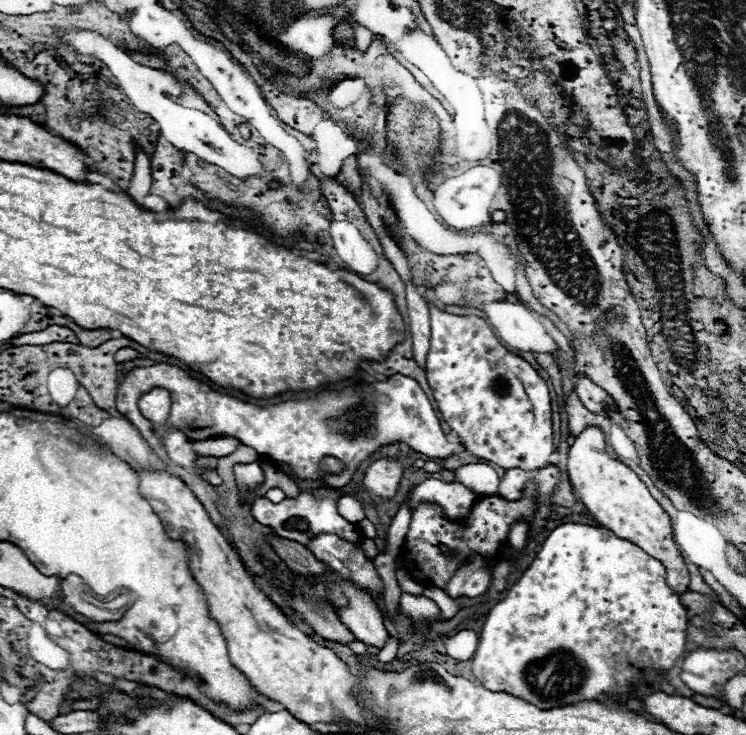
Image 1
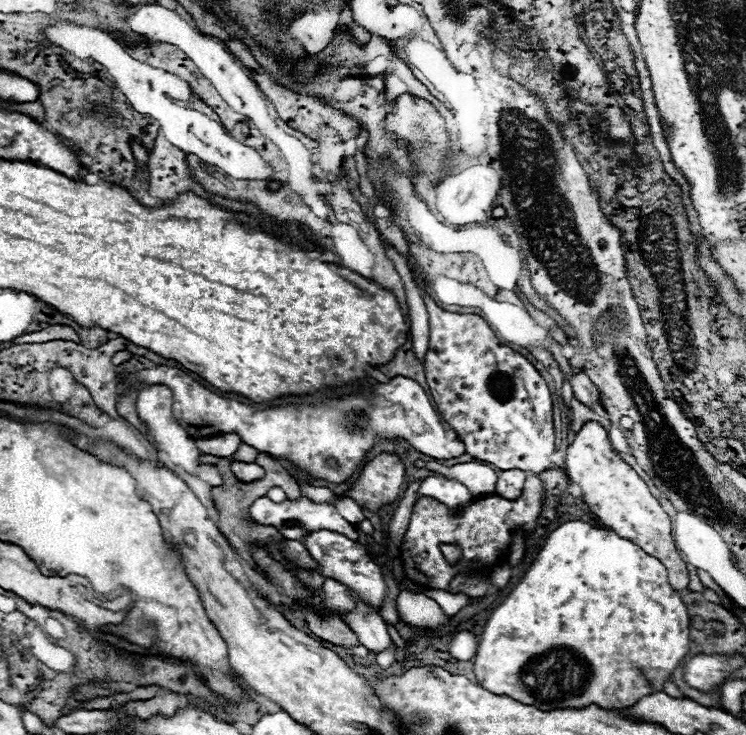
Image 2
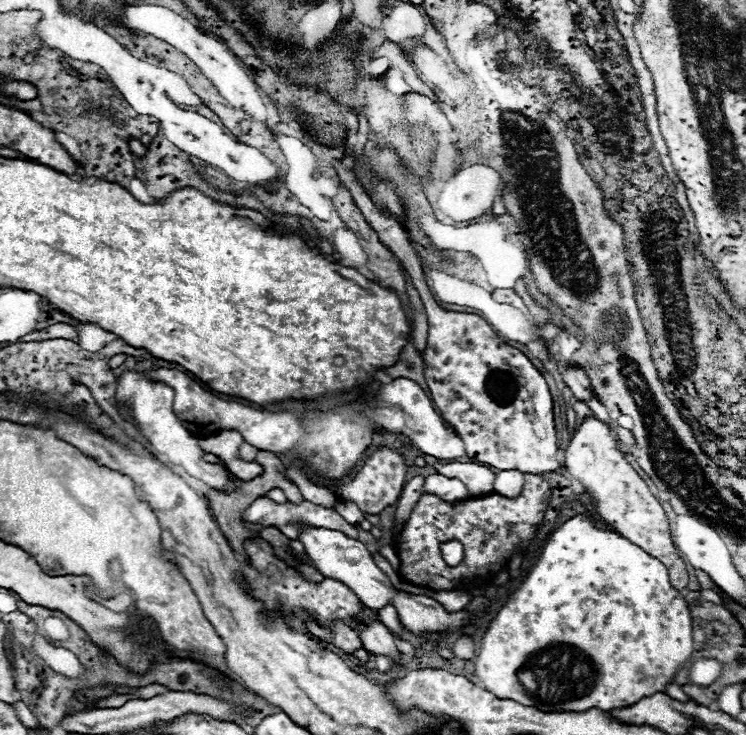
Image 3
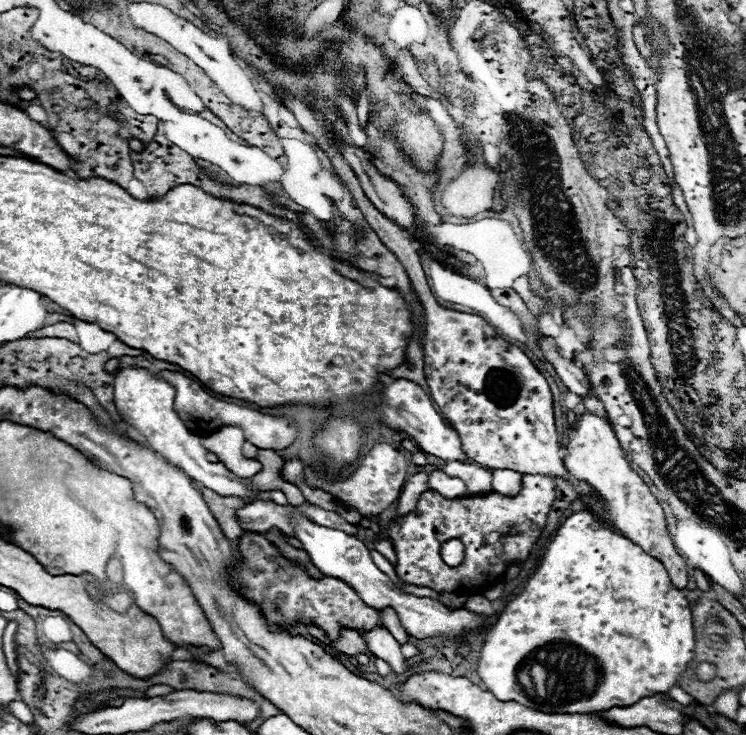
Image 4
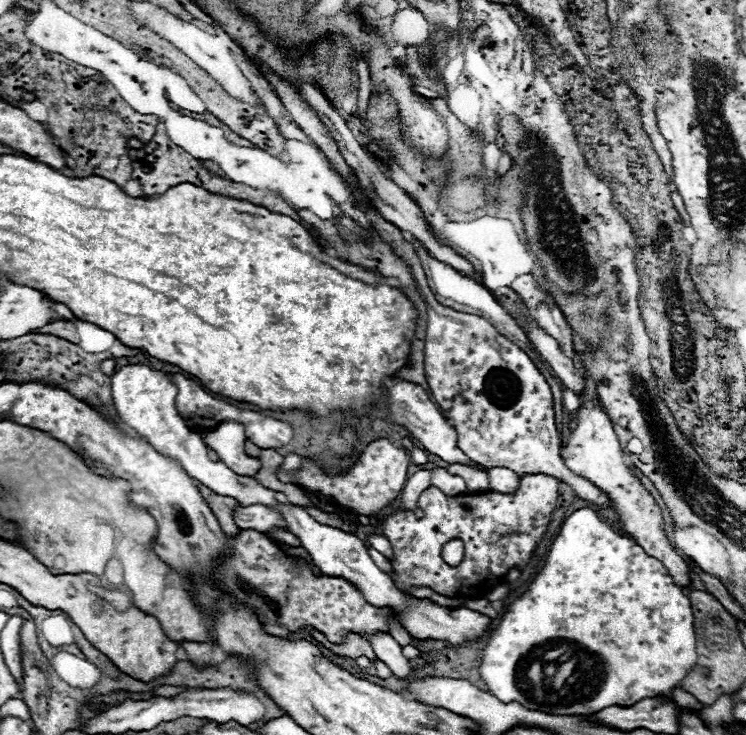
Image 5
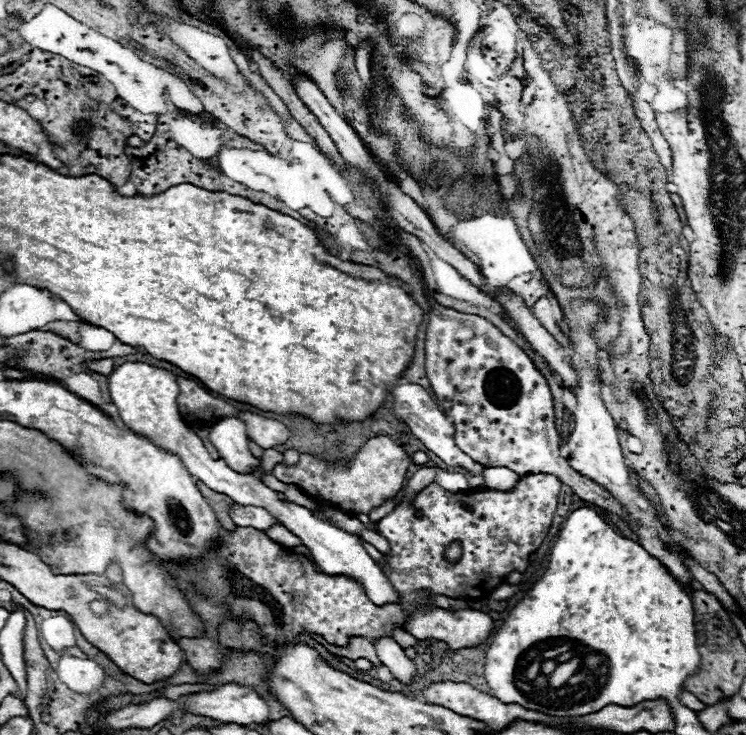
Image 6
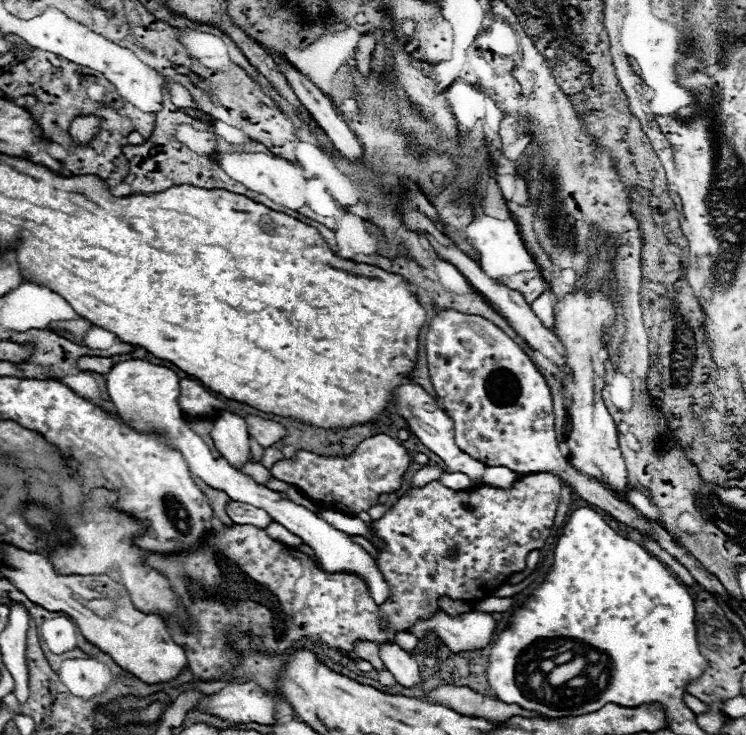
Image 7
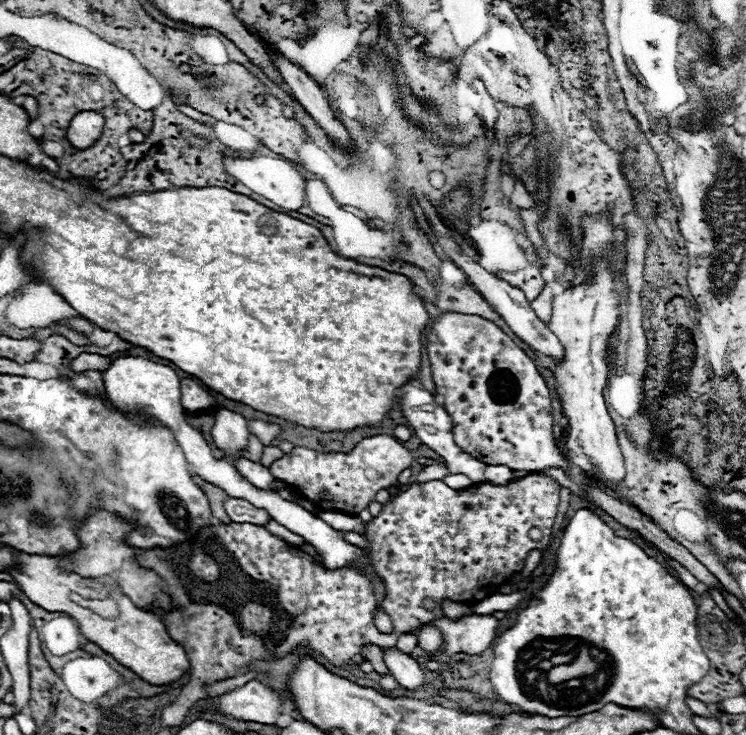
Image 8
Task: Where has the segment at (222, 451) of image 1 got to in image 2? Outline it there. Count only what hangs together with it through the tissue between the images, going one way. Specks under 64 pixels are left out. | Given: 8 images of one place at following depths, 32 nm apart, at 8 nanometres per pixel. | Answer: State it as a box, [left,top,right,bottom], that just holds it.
[196,434,240,458]

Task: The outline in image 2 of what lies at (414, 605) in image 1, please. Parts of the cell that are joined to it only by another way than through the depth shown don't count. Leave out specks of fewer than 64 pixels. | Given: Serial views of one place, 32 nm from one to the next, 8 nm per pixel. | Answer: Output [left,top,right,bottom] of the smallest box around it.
[396,592,450,628]

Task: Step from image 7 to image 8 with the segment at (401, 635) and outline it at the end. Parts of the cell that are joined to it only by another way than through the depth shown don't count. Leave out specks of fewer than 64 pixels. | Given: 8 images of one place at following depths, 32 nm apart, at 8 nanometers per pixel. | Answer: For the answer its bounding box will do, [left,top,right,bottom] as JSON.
[396,634,418,654]

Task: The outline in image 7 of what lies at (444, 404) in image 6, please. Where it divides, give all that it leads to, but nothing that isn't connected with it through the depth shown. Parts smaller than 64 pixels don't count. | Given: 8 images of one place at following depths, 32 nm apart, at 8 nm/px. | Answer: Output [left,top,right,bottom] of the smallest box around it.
[426,308,730,604]

